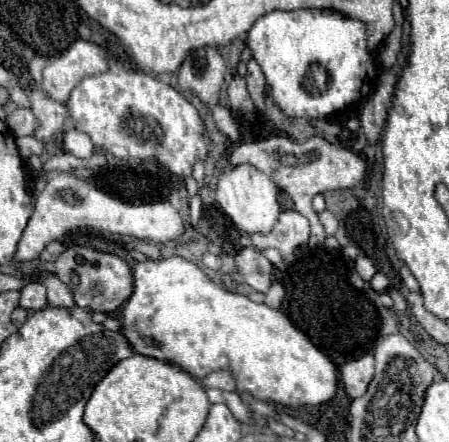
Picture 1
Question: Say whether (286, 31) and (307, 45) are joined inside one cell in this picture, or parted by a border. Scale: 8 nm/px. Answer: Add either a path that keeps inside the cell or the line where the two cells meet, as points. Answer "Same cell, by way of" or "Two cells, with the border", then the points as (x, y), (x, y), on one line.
Same cell, by way of (308, 30)

